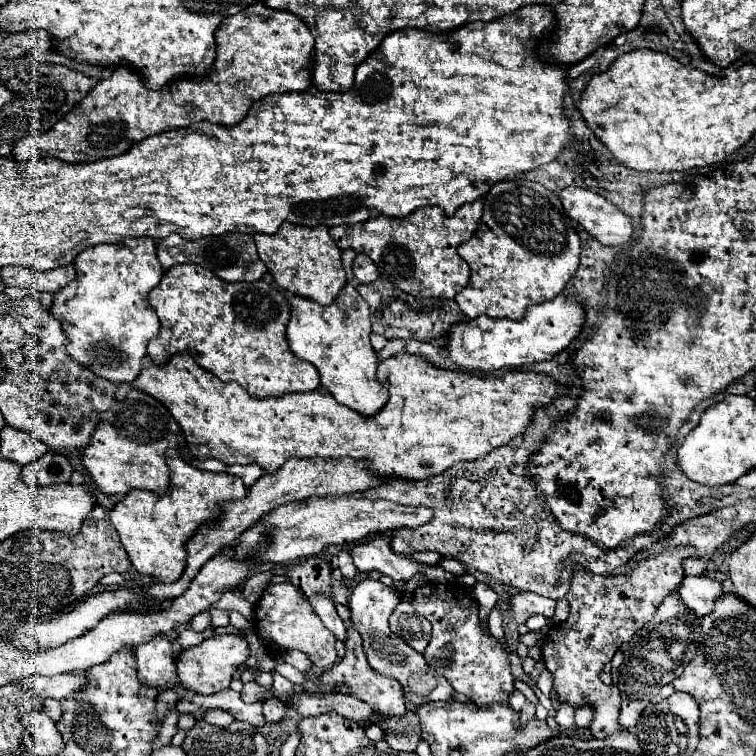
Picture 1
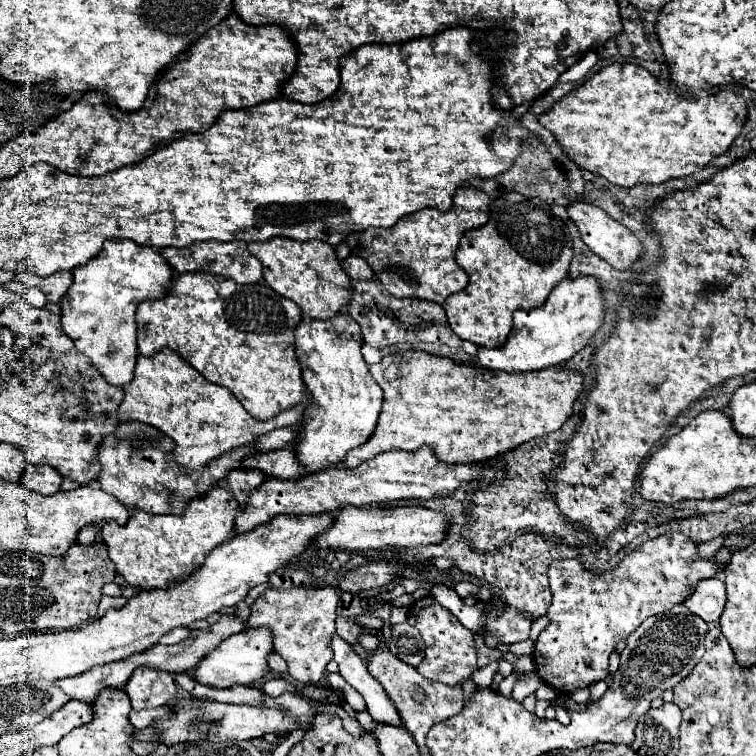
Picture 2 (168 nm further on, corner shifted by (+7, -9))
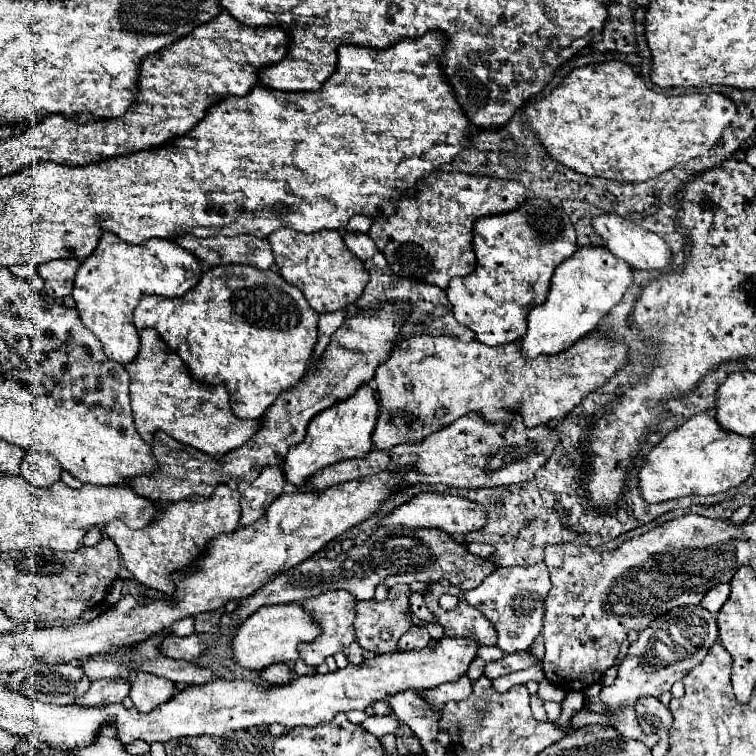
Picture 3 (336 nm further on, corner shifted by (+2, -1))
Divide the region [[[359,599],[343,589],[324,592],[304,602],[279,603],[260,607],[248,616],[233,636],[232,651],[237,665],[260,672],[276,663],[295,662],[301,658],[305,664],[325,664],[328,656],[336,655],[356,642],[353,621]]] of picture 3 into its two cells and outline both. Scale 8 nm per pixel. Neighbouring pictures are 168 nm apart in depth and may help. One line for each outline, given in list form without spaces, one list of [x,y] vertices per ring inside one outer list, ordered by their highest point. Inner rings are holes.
[[[340,589],[321,593],[318,597],[312,597],[311,600],[302,602],[303,607],[317,619],[321,628],[321,634],[315,641],[299,646],[300,658],[305,661],[305,664],[315,667],[325,664],[328,656],[336,655],[336,653],[342,652],[345,647],[349,647],[350,644],[356,642],[353,621],[357,611],[358,600],[353,597],[352,593]]]
[[[301,602],[279,603],[260,607],[248,616],[233,636],[232,651],[237,665],[260,672],[276,663],[295,662],[300,658],[299,646],[315,641],[321,634],[320,625]]]

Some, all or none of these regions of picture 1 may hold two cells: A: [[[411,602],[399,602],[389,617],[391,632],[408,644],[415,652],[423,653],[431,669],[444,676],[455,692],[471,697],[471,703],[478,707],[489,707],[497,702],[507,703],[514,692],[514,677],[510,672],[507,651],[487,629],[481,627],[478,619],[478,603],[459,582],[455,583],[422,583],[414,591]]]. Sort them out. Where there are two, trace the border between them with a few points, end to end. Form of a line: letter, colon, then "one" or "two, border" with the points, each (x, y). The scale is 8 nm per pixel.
A: two, border (410, 603), (428, 620), (431, 628), (430, 639), (423, 653)

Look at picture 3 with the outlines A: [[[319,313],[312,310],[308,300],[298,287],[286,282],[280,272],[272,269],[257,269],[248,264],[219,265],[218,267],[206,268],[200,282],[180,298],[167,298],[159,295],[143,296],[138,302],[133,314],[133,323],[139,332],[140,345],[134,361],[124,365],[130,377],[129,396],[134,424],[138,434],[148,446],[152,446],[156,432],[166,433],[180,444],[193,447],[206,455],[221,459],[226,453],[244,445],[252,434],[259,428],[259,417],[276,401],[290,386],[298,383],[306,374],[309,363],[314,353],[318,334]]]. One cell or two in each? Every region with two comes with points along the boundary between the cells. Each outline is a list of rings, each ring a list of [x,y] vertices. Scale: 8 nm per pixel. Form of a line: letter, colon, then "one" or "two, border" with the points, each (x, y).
A: two, border (138, 331), (153, 328), (194, 379), (224, 387), (230, 409), (238, 418), (258, 419)

